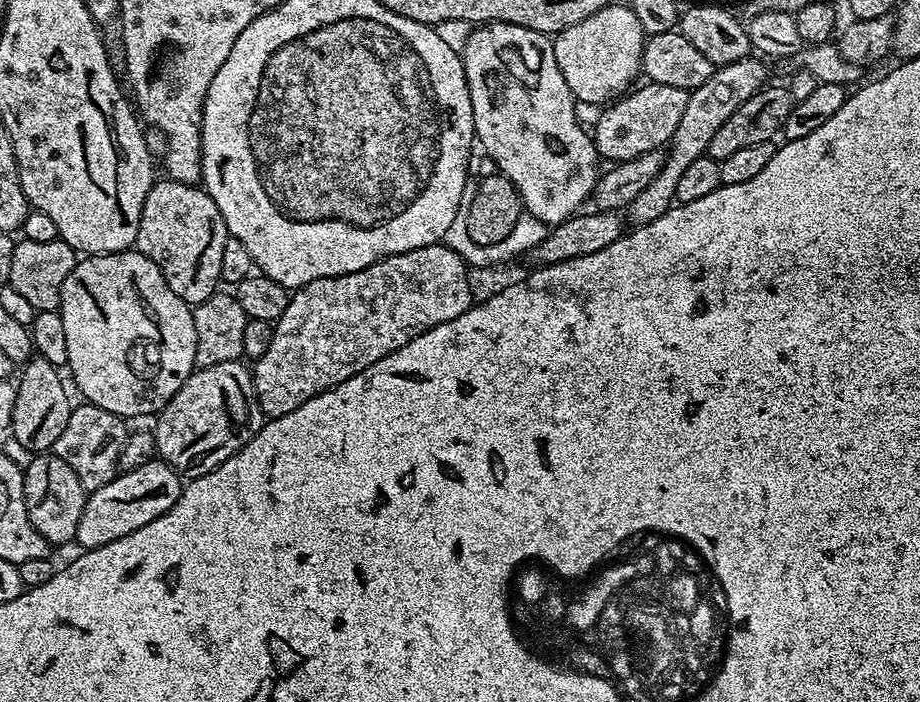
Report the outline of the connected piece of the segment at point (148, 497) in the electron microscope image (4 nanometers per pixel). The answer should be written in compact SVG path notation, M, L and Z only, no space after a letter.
M159 458L146 462L146 466L138 466L138 470L120 472L110 482L106 482L106 486L87 493L82 518L78 518L75 543L87 550L129 536L134 530L146 526L146 522L154 522L154 518L166 514L166 510L178 502L181 487L180 473Z

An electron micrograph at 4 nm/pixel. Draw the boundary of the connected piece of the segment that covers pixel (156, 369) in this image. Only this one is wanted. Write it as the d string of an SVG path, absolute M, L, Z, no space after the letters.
M107 252L105 256L77 259L74 270L62 282L58 311L66 330L67 371L72 371L72 380L84 395L81 397L102 410L110 410L110 414L155 417L196 368L198 334L194 334L192 308L170 290L162 270L140 252Z

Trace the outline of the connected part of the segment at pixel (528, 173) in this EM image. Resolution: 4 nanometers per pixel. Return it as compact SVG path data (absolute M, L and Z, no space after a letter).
M493 20L490 24L473 27L462 59L466 86L470 90L470 106L474 110L475 139L496 163L495 171L516 187L527 215L549 226L577 215L589 203L602 168L596 165L595 139L575 117L577 99L566 78L562 78L562 70L554 58L552 40L538 30Z

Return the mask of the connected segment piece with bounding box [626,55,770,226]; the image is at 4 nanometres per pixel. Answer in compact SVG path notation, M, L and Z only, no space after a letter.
M750 55L733 64L719 65L712 76L702 82L702 86L689 91L686 111L667 145L662 170L654 182L650 182L650 186L646 186L646 190L642 190L642 194L638 194L638 198L628 204L626 216L633 225L654 222L673 208L681 175L694 163L694 158L707 153L710 138L714 138L718 126L722 126L722 122L726 122L726 118L730 118L730 114L734 114L742 102L749 100L758 89L769 83L768 68L763 63L767 64L763 59Z

